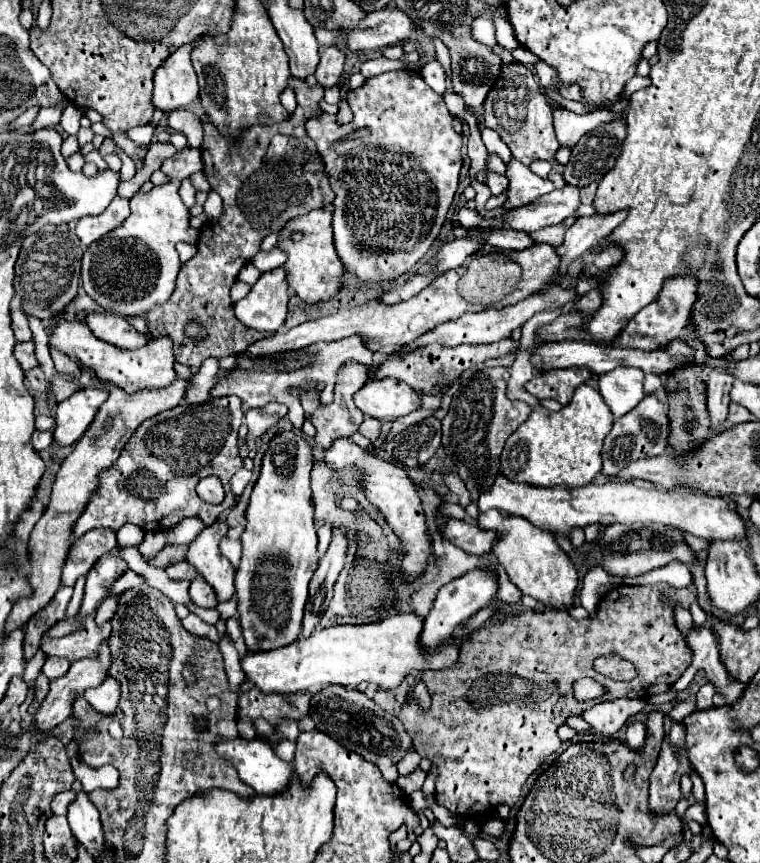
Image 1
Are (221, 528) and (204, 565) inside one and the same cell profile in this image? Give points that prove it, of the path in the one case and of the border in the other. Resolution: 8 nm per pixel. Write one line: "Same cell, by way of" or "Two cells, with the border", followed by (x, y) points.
Same cell, by way of (211, 552)

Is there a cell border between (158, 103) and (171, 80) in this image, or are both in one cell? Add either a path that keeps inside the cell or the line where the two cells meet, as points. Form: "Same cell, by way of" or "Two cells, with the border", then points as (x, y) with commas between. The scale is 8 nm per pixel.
Same cell, by way of (165, 91)

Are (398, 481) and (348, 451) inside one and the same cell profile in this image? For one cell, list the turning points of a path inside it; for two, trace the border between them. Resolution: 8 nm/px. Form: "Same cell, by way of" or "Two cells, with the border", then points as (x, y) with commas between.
Same cell, by way of (373, 467)

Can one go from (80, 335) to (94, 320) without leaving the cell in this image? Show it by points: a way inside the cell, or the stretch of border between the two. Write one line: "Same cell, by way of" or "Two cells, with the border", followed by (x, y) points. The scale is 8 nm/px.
Two cells, with the border (84, 322), (89, 326), (93, 335), (97, 336), (97, 339), (112, 343), (114, 346), (121, 347), (122, 350), (137, 350), (139, 347), (142, 347)

